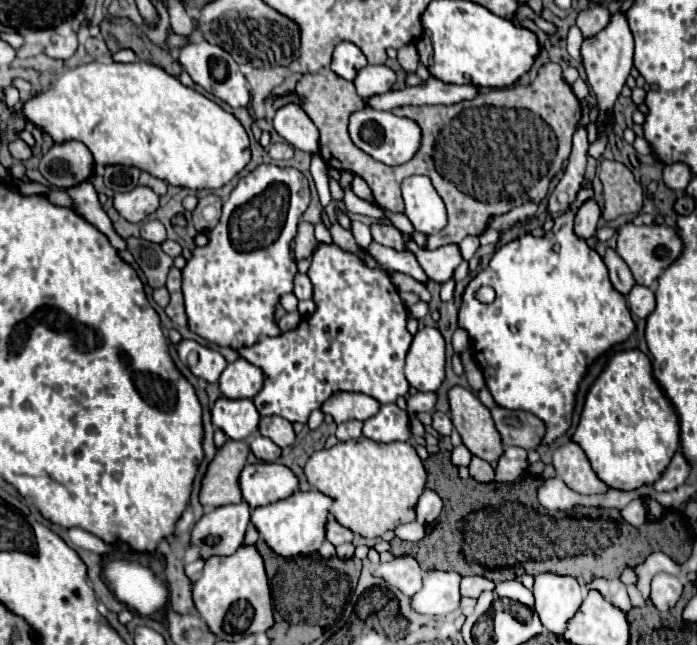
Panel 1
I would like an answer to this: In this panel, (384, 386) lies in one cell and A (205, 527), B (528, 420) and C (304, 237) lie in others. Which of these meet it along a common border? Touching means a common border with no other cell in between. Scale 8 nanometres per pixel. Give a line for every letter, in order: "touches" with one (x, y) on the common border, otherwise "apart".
A: apart
B: apart
C: touches (313, 252)

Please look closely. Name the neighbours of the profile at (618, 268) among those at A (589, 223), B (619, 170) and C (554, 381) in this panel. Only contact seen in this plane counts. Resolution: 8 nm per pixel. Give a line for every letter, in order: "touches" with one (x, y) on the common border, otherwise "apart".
A: apart
B: apart
C: touches (610, 279)

